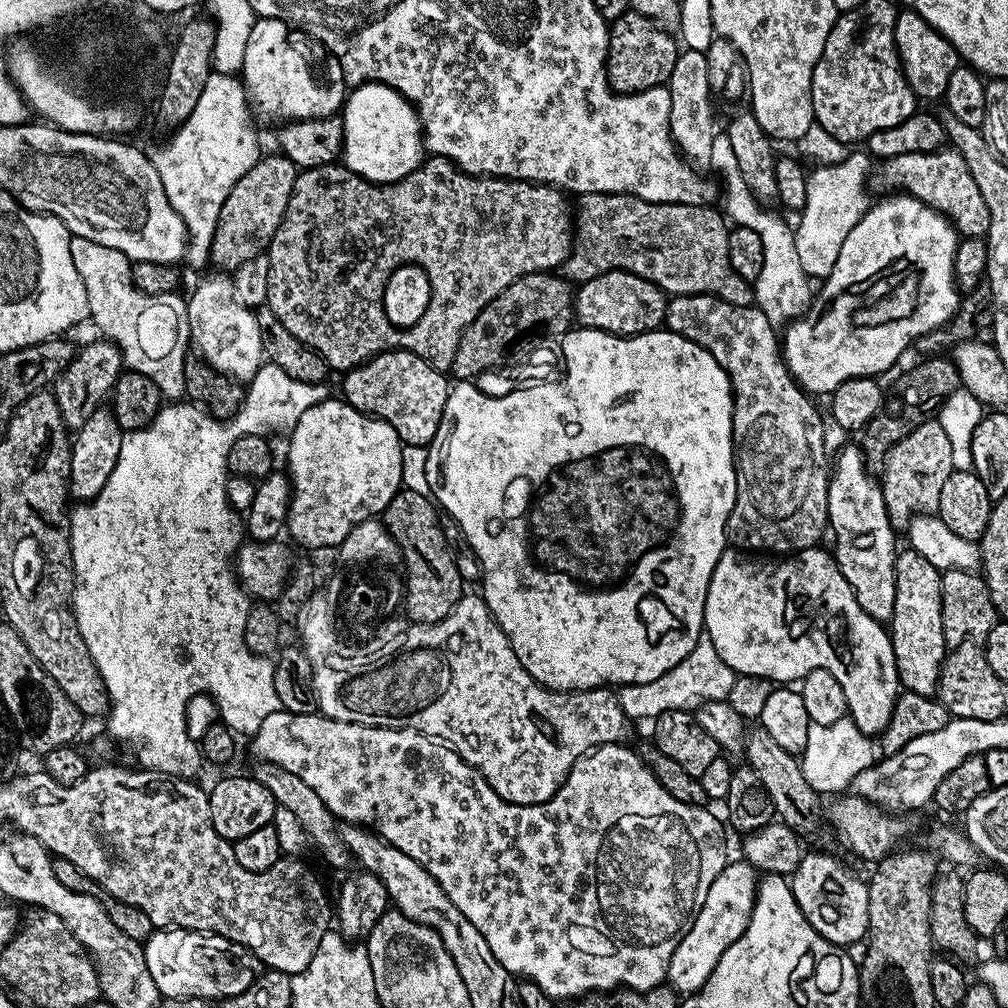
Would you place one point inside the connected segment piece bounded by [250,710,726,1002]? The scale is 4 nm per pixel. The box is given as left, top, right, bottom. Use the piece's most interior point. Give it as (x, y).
(573, 894)

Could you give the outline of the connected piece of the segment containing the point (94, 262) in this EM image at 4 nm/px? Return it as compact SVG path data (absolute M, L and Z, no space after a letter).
M72 236L70 242L70 258L74 258L74 266L78 270L78 278L82 278L82 286L86 286L88 314L91 323L100 327L99 335L112 341L119 348L124 359L125 369L146 374L154 386L158 386L161 397L165 401L180 402L184 394L184 363L190 355L190 337L188 334L188 305L185 297L178 296L175 291L151 296L132 284L133 261L129 260L122 250L102 246L98 242L90 242L90 238Z

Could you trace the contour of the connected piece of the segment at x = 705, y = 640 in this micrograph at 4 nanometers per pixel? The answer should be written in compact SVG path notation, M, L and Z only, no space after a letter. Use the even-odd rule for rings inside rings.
M703 632L694 650L678 665L672 667L653 682L625 684L617 691L617 700L630 720L649 718L655 720L666 712L689 709L691 702L727 700L730 689L736 681L737 673L726 666L721 655L714 649L710 636ZM698 698L698 699L697 699Z

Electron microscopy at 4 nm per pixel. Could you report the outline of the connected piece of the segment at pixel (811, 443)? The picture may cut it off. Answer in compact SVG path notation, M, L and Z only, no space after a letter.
M673 296L669 299L666 318L664 319L667 331L678 334L706 350L722 366L722 370L728 375L728 381L732 383L732 450L736 461L736 501L734 510L728 519L728 539L729 545L740 550L755 550L760 554L795 554L803 548L815 548L821 543L820 539L826 536L828 528L828 478L830 475L830 456L828 460L829 445L826 443L824 434L825 417L820 417L818 409L812 405L813 397L805 392L793 380L788 368L784 365L782 355L782 340L777 329L766 318L766 314L761 308L749 306L734 306L725 300L719 300L717 296Z

